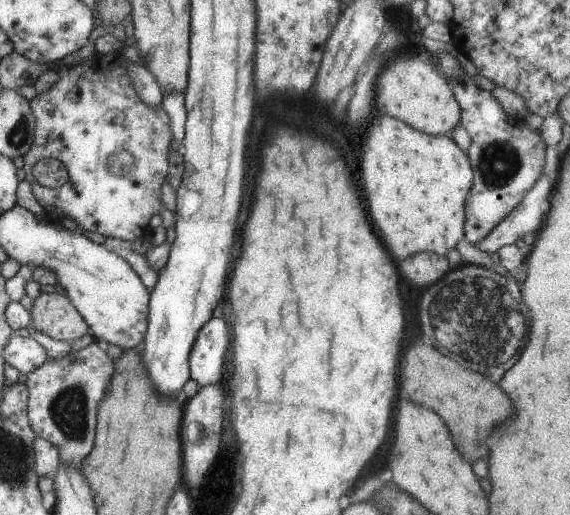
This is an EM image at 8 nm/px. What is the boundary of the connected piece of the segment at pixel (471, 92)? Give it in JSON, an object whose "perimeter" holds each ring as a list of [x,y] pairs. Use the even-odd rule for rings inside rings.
{"perimeter":[[[466,74],[456,76],[449,83],[449,87],[459,106],[459,123],[470,138],[466,157],[471,166],[473,179],[465,201],[464,238],[474,246],[484,240],[484,237],[513,211],[531,189],[543,169],[546,146],[538,130],[531,129],[523,120],[507,117],[491,92],[478,89],[471,77]]]}

